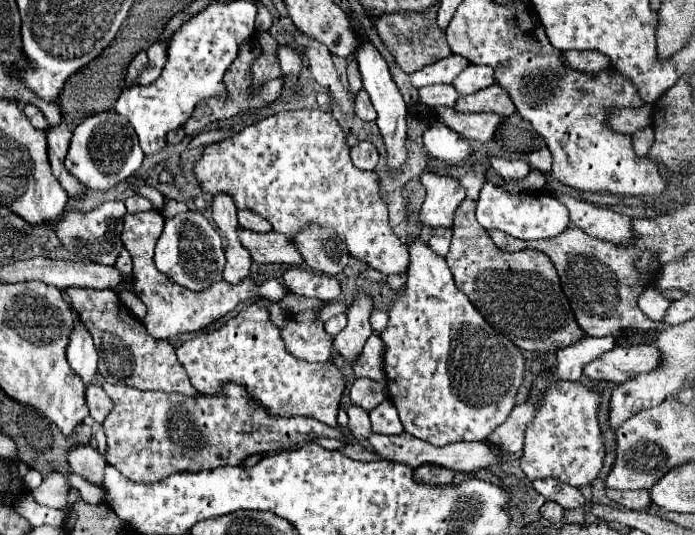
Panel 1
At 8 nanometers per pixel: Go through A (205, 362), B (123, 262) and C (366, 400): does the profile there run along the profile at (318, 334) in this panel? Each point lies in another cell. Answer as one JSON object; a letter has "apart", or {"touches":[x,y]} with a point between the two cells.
{"A":{"touches":[297,356]},"B":"apart","C":"apart"}

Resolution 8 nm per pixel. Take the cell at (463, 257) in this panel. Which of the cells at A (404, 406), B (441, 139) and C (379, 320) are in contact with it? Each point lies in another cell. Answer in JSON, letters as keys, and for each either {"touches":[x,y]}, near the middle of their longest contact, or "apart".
{"A":{"touches":[478,310]},"B":{"touches":[445,162]},"C":"apart"}

